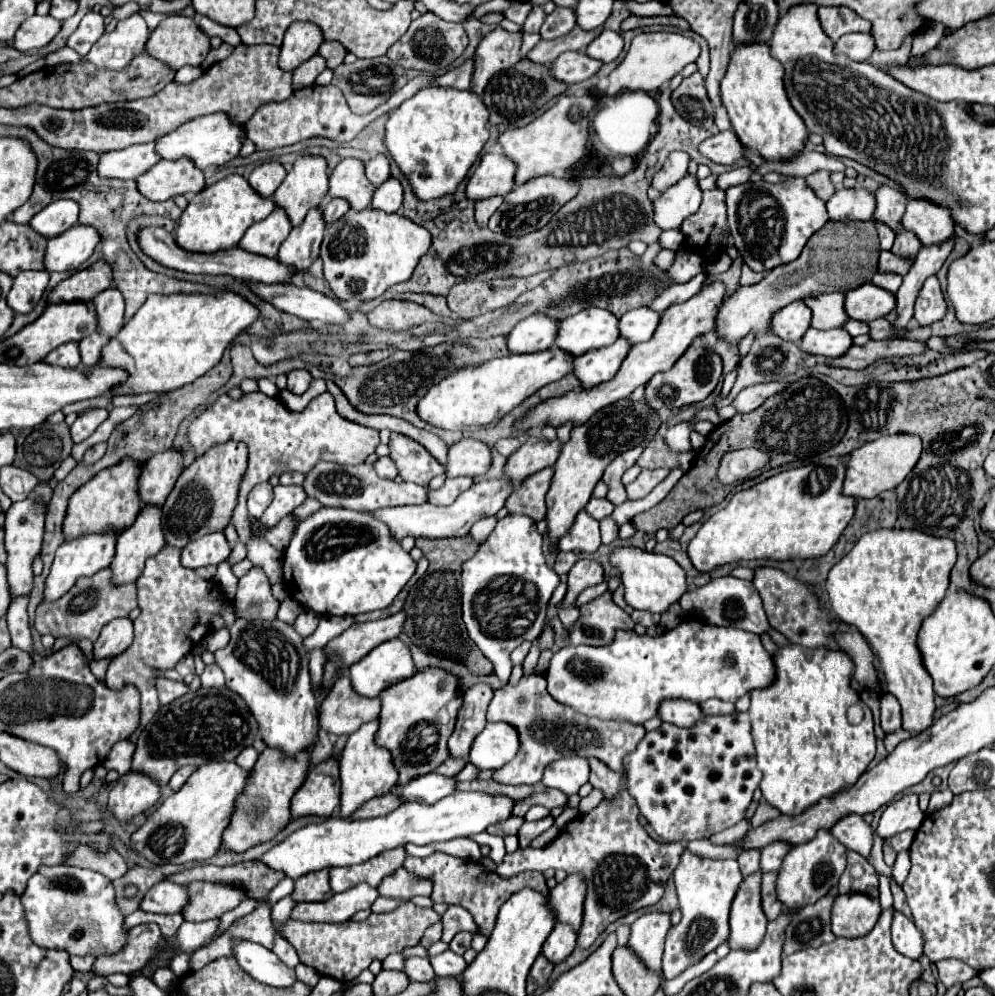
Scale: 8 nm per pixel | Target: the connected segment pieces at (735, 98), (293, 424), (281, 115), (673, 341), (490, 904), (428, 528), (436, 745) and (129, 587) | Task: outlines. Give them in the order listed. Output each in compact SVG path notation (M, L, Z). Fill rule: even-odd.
M736 46L720 90L722 104L744 148L756 150L766 162L792 160L804 150L808 128L802 118L794 114L786 90L782 90L782 64L770 56L768 46Z
M262 392L246 394L240 402L232 400L228 394L222 394L190 424L188 438L196 456L202 456L202 452L206 452L210 446L228 440L244 442L248 446L250 462L240 486L240 504L236 506L232 518L232 524L240 534L244 534L242 530L248 524L246 496L258 484L258 480L268 480L272 474L280 476L294 470L306 474L306 470L318 462L358 464L364 462L380 444L378 430L340 418L340 414L334 410L334 398L330 392L314 398L304 412L290 412L278 398L268 398Z
M424 75L413 78L412 82L396 91L388 99L388 102L381 104L366 116L352 114L344 102L344 94L336 86L332 86L332 84L330 86L308 86L308 88L292 92L292 96L286 102L274 102L274 106L264 106L262 110L258 110L258 114L254 114L254 118L250 118L250 122L246 124L244 130L246 130L246 136L256 144L256 150L274 150L274 148L282 148L282 146L292 146L296 142L318 138L318 136L330 138L336 142L350 142L372 120L395 110L404 100L411 98L422 88L430 87L435 79L436 76Z
M718 280L714 282L708 282L702 286L702 290L692 296L690 300L682 302L682 304L672 304L668 306L664 312L662 312L662 318L660 318L660 324L654 332L654 336L644 342L644 344L638 344L638 346L632 346L628 350L628 356L624 358L618 374L608 380L608 382L602 382L600 386L592 388L592 390L572 390L568 392L566 396L560 396L560 398L552 398L540 406L536 406L526 420L522 420L518 424L518 428L526 430L534 424L552 424L552 426L560 426L564 422L574 422L574 424L582 424L582 422L588 422L588 418L598 412L602 406L608 406L616 400L622 400L622 398L628 398L636 386L640 384L646 384L654 374L658 372L664 372L664 370L670 370L674 366L674 362L688 350L688 346L694 342L694 338L706 334L706 332L712 332L716 328L716 314L718 314L718 308L722 306L722 302L726 300L726 286Z
M436 852L428 858L416 858L416 856L406 856L404 860L404 868L412 874L416 874L418 878L428 878L432 882L432 900L434 902L444 902L444 904L456 904L456 906L462 906L466 908L476 926L478 926L478 932L482 936L490 936L494 924L496 924L496 916L498 916L498 910L500 906L518 890L530 886L530 888L536 888L538 892L548 892L548 886L546 886L546 880L540 872L530 872L530 880L526 878L526 874L518 874L518 876L512 876L512 878L500 878L496 876L494 872L486 872L482 868L480 862L474 862L474 860L466 860L466 858L456 858L456 856L450 856L450 854L442 854L442 852Z
M506 478L498 480L482 480L478 484L472 484L466 492L462 492L454 504L450 506L434 506L434 504L420 504L420 506L396 506L390 510L378 510L374 516L382 522L386 522L394 534L396 540L402 540L404 536L414 538L448 538L448 536L466 536L474 522L486 516L496 516L496 512L504 506L508 496L514 492L514 484Z
M424 668L414 676L386 688L380 698L382 712L376 742L390 750L394 766L400 772L398 784L406 784L412 778L434 772L434 768L450 756L446 742L454 732L458 710L462 706L460 680L452 672Z
M100 570L98 574L90 578L78 578L74 590L66 592L62 598L54 602L42 602L36 610L36 620L34 628L40 634L52 634L52 636L72 636L72 638L90 638L96 642L100 636L100 630L116 620L128 616L136 606L136 584L114 584L112 582L112 570Z

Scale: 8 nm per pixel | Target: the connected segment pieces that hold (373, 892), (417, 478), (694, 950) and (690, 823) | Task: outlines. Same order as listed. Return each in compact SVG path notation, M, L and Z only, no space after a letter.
M356 884L342 894L334 894L328 902L300 902L292 910L292 918L304 922L346 922L358 910L368 910L378 898L378 890L368 884Z
M392 434L388 446L390 458L396 462L404 482L428 486L434 476L444 472L442 464L424 446L404 434Z
M686 846L680 856L680 864L674 870L674 882L680 898L680 910L684 912L682 922L672 926L666 936L666 948L662 958L662 972L666 980L682 974L690 964L696 964L704 958L704 954L716 950L722 942L726 942L728 928L728 912L732 900L743 877L736 860L712 860L698 854L692 854Z
M732 712L726 716L704 716L690 728L662 724L648 732L634 752L622 760L626 774L626 788L640 806L640 814L648 820L652 830L666 842L690 842L696 838L710 838L744 818L758 788L760 772L756 768L756 752L750 732L748 714Z

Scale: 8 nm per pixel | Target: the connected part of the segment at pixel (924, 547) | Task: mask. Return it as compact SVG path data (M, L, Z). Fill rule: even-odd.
M880 528L864 534L854 548L834 564L828 574L826 590L830 596L830 608L840 622L854 626L868 640L874 652L880 656L880 664L886 674L886 690L894 694L902 706L902 728L910 734L922 734L934 724L934 690L926 668L922 666L920 652L916 648L916 636L922 626L922 620L934 614L942 598L946 596L950 570L956 562L956 546L950 538L934 538L918 530L898 530L898 528Z

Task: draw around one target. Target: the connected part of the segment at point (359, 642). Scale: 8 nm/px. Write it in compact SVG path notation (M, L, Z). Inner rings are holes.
M398 612L394 616L376 620L376 622L366 622L366 624L352 624L346 632L336 636L332 642L326 644L326 656L338 654L342 658L342 670L340 676L344 674L346 666L352 666L360 658L364 658L372 648L378 644L396 638L402 632L402 626L406 622L406 614Z

